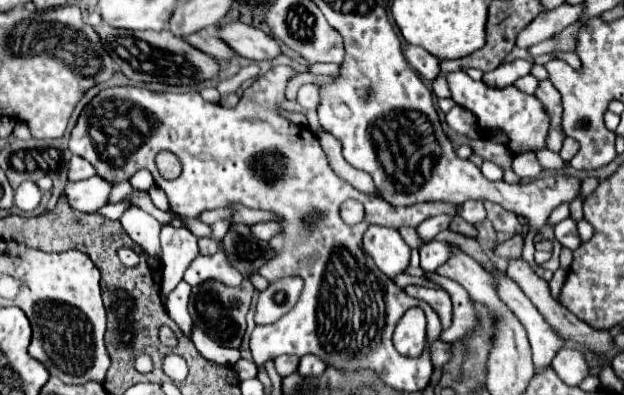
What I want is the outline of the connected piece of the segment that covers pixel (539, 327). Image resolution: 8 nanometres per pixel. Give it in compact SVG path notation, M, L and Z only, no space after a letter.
M495 270L495 272L491 272L491 276L495 278L499 298L513 310L513 314L521 320L521 324L527 330L531 350L533 350L535 374L539 374L541 370L545 370L545 366L551 364L553 356L557 354L557 350L561 348L561 344L565 340L561 340L557 334L553 334L551 326L545 322L541 312L529 302L529 298L521 292L521 288L505 272Z

